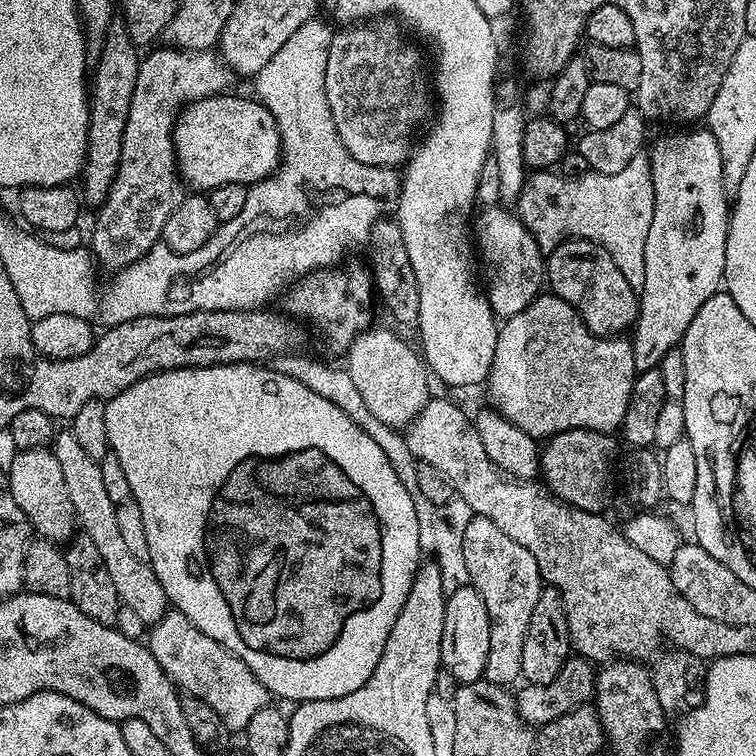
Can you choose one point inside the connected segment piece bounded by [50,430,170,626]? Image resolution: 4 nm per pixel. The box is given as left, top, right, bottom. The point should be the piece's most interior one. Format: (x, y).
(138, 588)

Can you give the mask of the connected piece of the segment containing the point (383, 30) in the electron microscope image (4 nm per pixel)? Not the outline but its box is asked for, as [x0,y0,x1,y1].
[328,18,432,168]

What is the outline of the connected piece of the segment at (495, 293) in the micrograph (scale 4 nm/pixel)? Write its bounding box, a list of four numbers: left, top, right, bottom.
[474,206,546,318]

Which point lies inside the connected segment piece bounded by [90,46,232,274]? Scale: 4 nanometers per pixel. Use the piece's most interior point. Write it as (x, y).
(147, 188)

